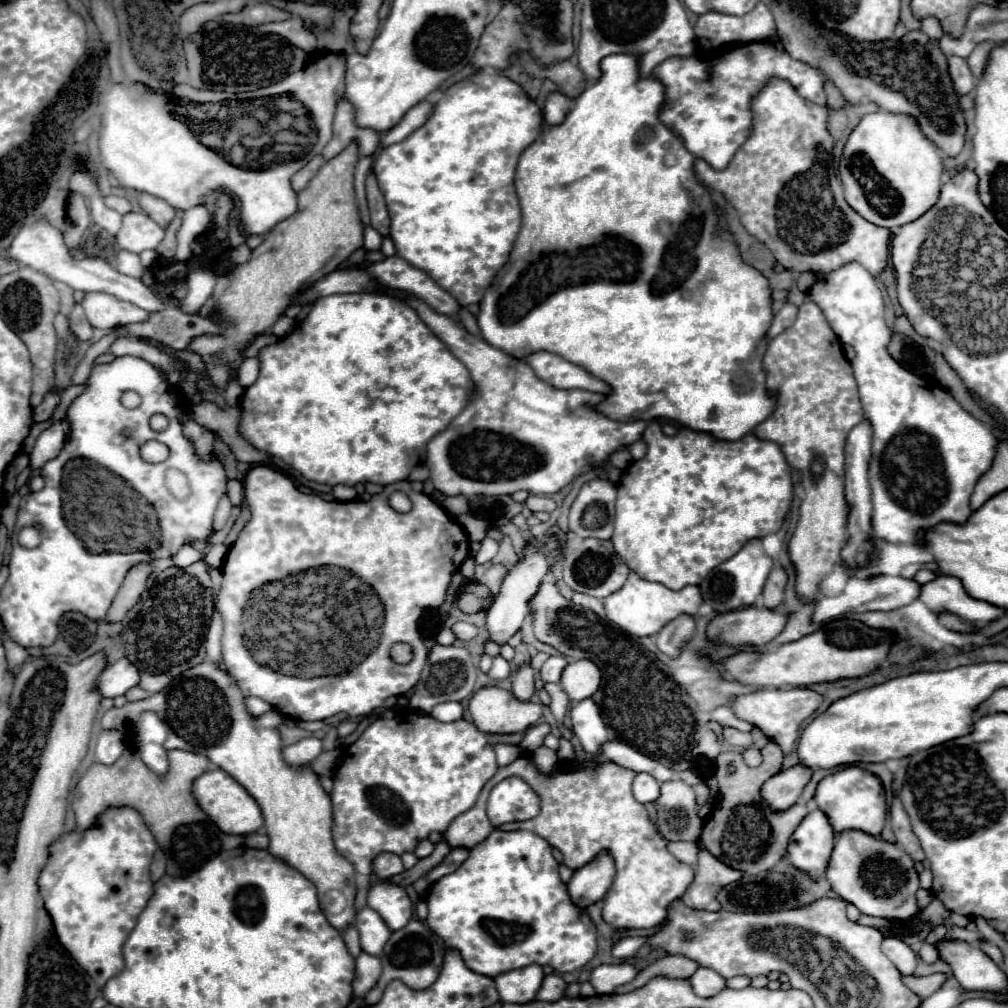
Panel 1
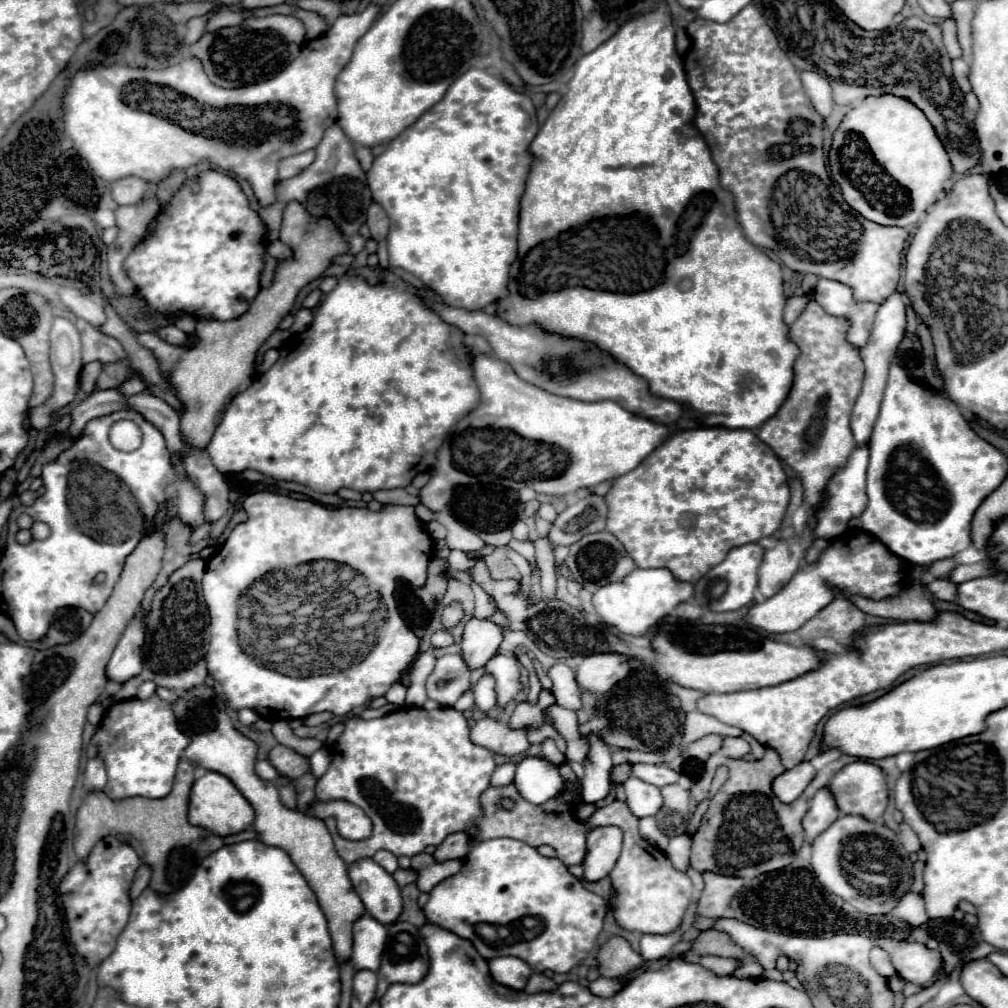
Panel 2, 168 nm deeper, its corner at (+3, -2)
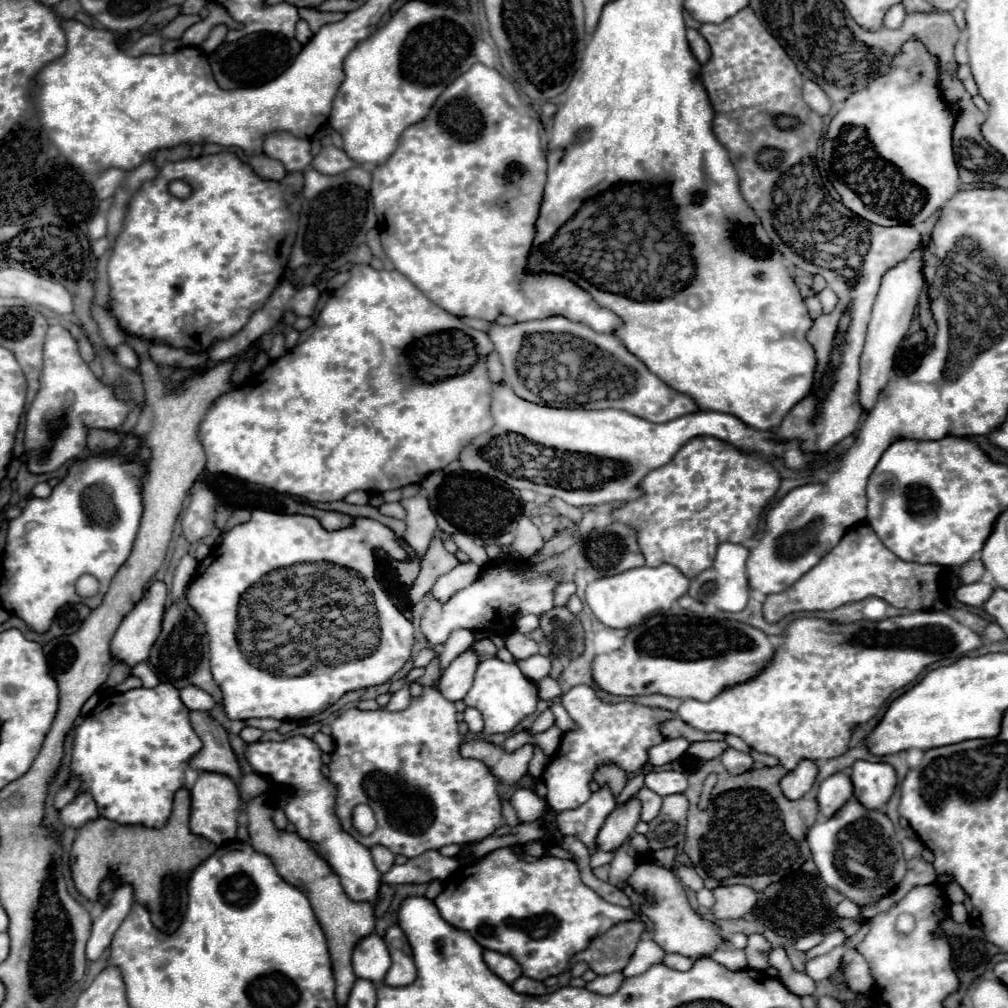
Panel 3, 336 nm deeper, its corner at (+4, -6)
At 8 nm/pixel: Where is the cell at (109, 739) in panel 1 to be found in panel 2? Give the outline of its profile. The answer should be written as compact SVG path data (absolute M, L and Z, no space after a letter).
M100 756L90 758L86 764L84 776L86 776L86 790L104 790L106 780L108 780L104 760Z

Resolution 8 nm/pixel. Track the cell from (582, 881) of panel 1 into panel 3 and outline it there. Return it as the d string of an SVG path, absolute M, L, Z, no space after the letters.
M631 798L625 804L619 804L609 814L603 828L599 830L597 846L601 850L617 850L633 834L639 820L641 820L641 802L639 802L639 798Z

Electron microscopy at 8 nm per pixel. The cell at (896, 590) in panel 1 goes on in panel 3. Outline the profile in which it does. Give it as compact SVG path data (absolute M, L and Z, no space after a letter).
M975 582L975 584L969 584L969 586L961 586L955 590L955 596L959 602L963 604L969 604L969 606L983 606L991 594L995 592L995 586L993 584L985 584L985 582Z

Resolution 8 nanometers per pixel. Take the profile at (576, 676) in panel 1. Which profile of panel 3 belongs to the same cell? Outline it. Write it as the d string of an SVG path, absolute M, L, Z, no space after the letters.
M657 614L647 618L643 624L633 626L619 650L595 656L593 678L599 688L615 696L663 694L681 700L695 698L705 702L717 696L721 688L749 680L749 676L753 676L769 656L773 656L773 644L761 630L749 624L687 614Z

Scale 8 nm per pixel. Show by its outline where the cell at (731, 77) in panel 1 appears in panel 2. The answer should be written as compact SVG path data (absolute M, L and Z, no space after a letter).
M800 72L802 86L810 102L814 104L816 112L820 116L828 116L832 112L834 100L832 100L832 88L824 76L818 76L818 72Z

